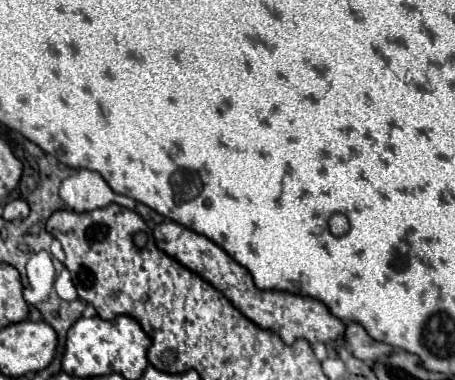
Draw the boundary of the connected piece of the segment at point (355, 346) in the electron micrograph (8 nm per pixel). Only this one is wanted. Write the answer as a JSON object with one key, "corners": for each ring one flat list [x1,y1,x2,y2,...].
{"corners":[[350,322,348,324,348,330,346,330,346,342,348,342,348,348,350,352,360,358,360,360,382,360,384,356,392,354,392,346,386,348,384,342,378,342,374,338,368,336,368,332,364,330,362,324,356,324,356,322]]}

